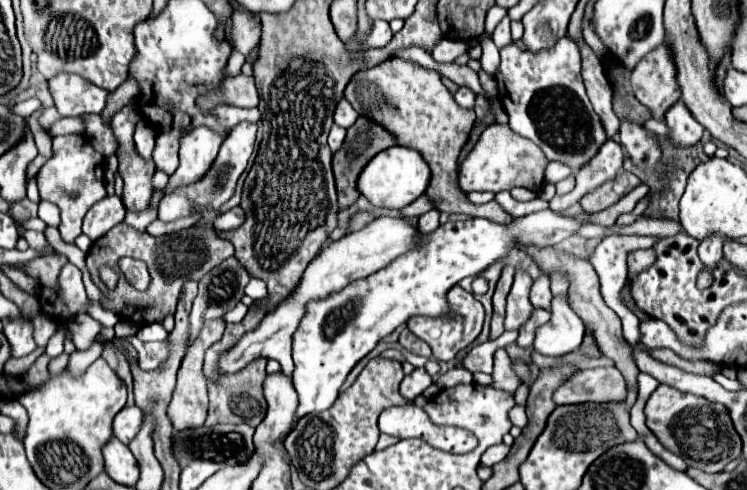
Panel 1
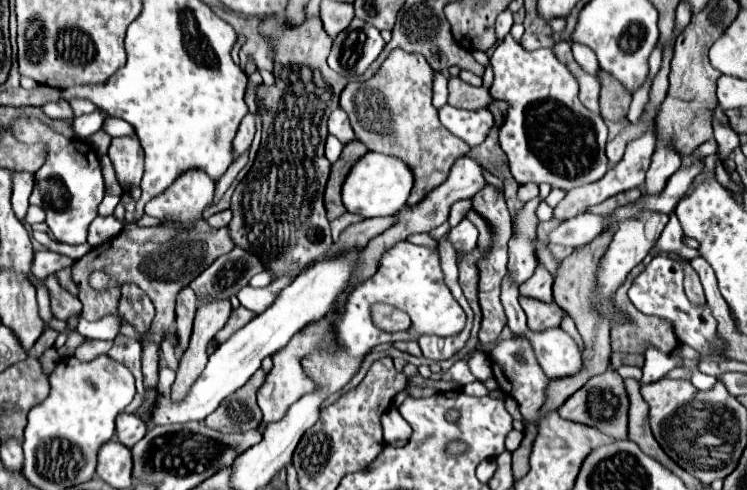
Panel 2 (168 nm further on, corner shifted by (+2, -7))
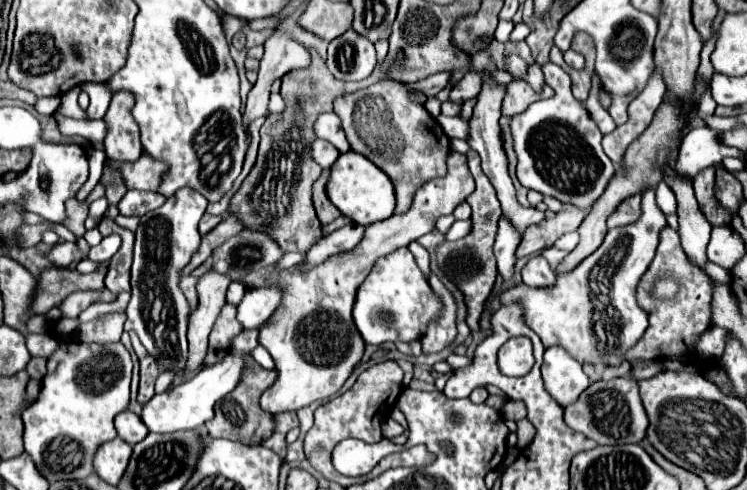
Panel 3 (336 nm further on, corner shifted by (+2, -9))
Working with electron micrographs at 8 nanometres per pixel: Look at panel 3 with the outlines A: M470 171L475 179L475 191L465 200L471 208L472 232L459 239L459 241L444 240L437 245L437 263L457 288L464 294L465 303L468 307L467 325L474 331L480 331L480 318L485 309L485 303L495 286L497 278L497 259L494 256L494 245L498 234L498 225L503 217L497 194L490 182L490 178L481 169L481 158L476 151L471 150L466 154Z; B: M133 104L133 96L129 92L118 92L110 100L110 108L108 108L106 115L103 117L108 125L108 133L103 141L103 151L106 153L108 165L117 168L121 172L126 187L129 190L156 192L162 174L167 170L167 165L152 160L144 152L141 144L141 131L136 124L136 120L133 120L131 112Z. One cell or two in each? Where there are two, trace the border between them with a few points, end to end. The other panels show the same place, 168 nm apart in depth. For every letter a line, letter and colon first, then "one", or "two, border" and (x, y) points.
A: one
B: two, border (143, 150), (139, 158), (130, 163), (118, 163), (111, 159), (108, 161)

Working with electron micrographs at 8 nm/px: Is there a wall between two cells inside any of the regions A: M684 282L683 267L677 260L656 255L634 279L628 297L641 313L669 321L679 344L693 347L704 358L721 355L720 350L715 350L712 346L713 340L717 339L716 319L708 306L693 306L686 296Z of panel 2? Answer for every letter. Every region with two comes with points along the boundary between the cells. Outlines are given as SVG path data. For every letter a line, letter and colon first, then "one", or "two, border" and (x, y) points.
A: one

